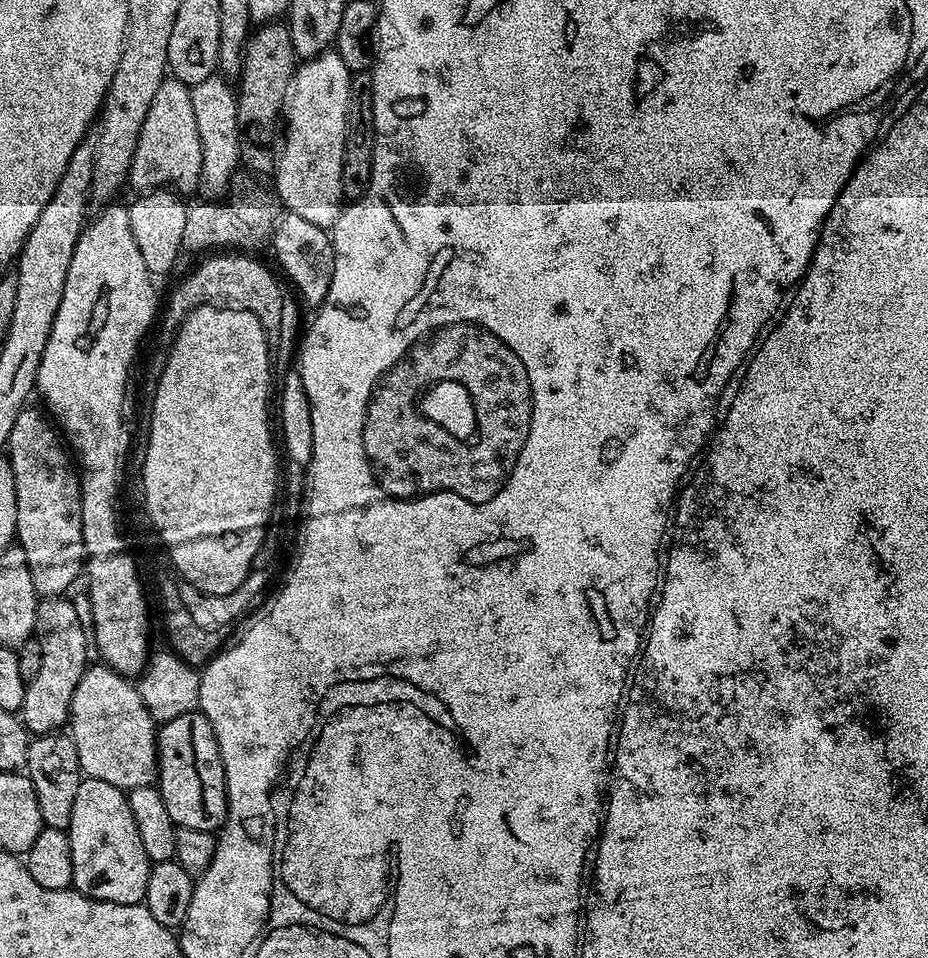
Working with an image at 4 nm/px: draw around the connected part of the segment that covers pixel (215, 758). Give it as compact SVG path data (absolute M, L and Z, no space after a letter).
M186 712L161 723L156 734L156 759L162 802L166 802L177 828L219 833L228 817L228 783L214 730L204 713Z

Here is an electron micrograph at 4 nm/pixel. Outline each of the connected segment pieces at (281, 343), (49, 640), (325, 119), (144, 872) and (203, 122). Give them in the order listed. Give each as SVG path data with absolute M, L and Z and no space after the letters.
M220 252L210 257L207 257L200 266L196 267L182 282L173 290L168 296L168 309L163 309L162 320L164 316L164 322L162 322L162 329L165 330L168 336L176 338L176 329L180 327L180 324L185 318L188 317L194 309L199 308L202 305L214 305L222 309L230 310L246 310L248 313L253 313L262 322L263 328L267 332L274 332L277 330L276 336L271 339L272 356L277 364L277 367L284 368L288 362L293 361L294 353L296 350L296 337L294 338L294 332L290 328L281 328L284 324L284 310L286 308L286 302L284 300L284 294L275 278L275 276L258 260L250 257L252 255L244 252Z
M49 596L37 603L34 638L42 646L42 667L35 678L27 681L18 715L29 733L55 733L69 723L72 695L90 664L90 638L78 620L71 599L64 596Z
M329 50L320 56L305 59L292 73L292 82L288 85L286 97L286 116L288 112L288 133L284 136L284 149L274 160L274 177L276 176L275 195L287 211L314 222L314 226L330 230L338 222L340 209L344 207L342 190L342 150L346 138L346 102L350 94L352 77L346 62L335 52Z
M81 779L66 831L74 862L72 888L75 891L102 902L139 904L143 901L152 864L146 850L142 850L142 838L138 838L138 826L125 789L110 786L110 782Z
M216 73L211 75L210 78L206 78L205 81L193 85L190 90L191 94L191 106L194 109L195 121L198 125L199 141L202 142L202 174L200 175L200 182L198 185L199 192L205 201L214 202L223 199L229 191L229 186L232 178L235 176L238 170L238 166L242 160L242 144L240 148L240 140L238 138L238 131L240 131L240 125L237 122L237 95L235 91L229 86L231 84L223 75Z

